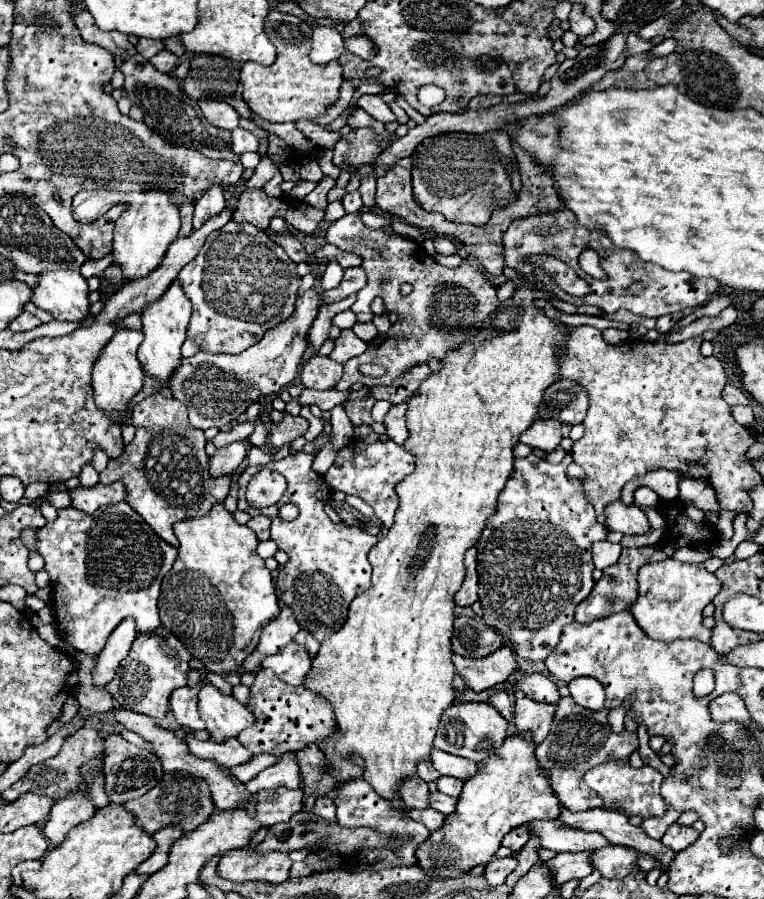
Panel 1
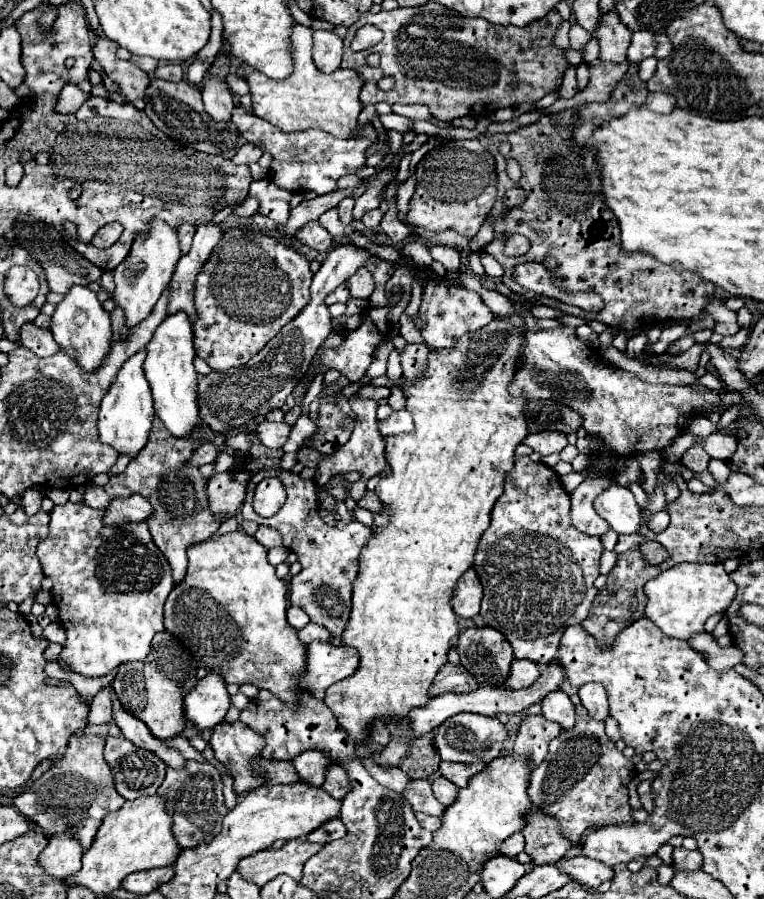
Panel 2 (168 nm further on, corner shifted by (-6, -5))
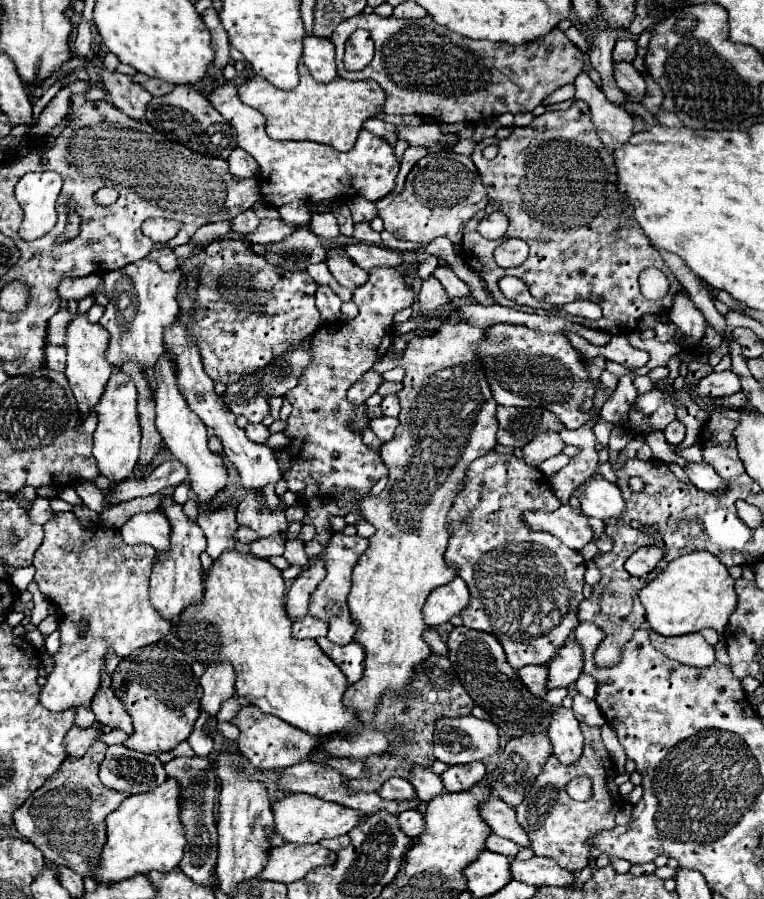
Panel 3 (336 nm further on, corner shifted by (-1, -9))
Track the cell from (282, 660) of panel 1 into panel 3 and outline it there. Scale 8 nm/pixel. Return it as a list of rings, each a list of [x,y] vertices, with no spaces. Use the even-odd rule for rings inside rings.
[[[322,637],[322,639],[316,639],[316,643],[340,667],[340,671],[346,675],[350,683],[356,683],[362,677],[364,649],[356,641],[348,645],[336,645],[336,643],[330,643],[326,637]]]

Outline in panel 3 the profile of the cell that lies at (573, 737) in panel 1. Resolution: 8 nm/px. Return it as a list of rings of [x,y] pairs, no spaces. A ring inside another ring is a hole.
[[[580,723],[580,729],[584,735],[584,751],[580,759],[570,765],[564,765],[550,755],[550,759],[542,767],[542,773],[526,793],[526,799],[516,807],[518,823],[526,829],[534,853],[552,857],[560,863],[560,867],[570,867],[570,871],[580,871],[588,865],[590,849],[586,847],[584,841],[596,831],[612,829],[614,817],[622,805],[618,785],[614,783],[616,767],[600,739],[600,727],[590,727],[586,723]],[[580,775],[592,779],[594,783],[592,797],[586,801],[574,801],[566,793],[566,785]]]

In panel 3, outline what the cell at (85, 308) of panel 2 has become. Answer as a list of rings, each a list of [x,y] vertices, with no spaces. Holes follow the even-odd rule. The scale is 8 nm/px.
[[[78,313],[74,315],[74,319],[68,323],[66,327],[66,353],[68,353],[68,361],[66,361],[66,377],[70,383],[70,389],[78,401],[78,409],[82,415],[86,415],[102,397],[104,387],[114,371],[114,367],[106,361],[106,345],[108,345],[110,335],[102,329],[100,323],[90,323],[86,313]]]

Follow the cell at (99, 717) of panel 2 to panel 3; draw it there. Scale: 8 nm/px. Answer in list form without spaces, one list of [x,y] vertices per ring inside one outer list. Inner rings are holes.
[[[74,725],[68,733],[66,733],[66,751],[72,757],[82,757],[86,753],[86,749],[96,743],[96,739],[102,735],[102,729],[90,725],[90,727],[78,727]]]

